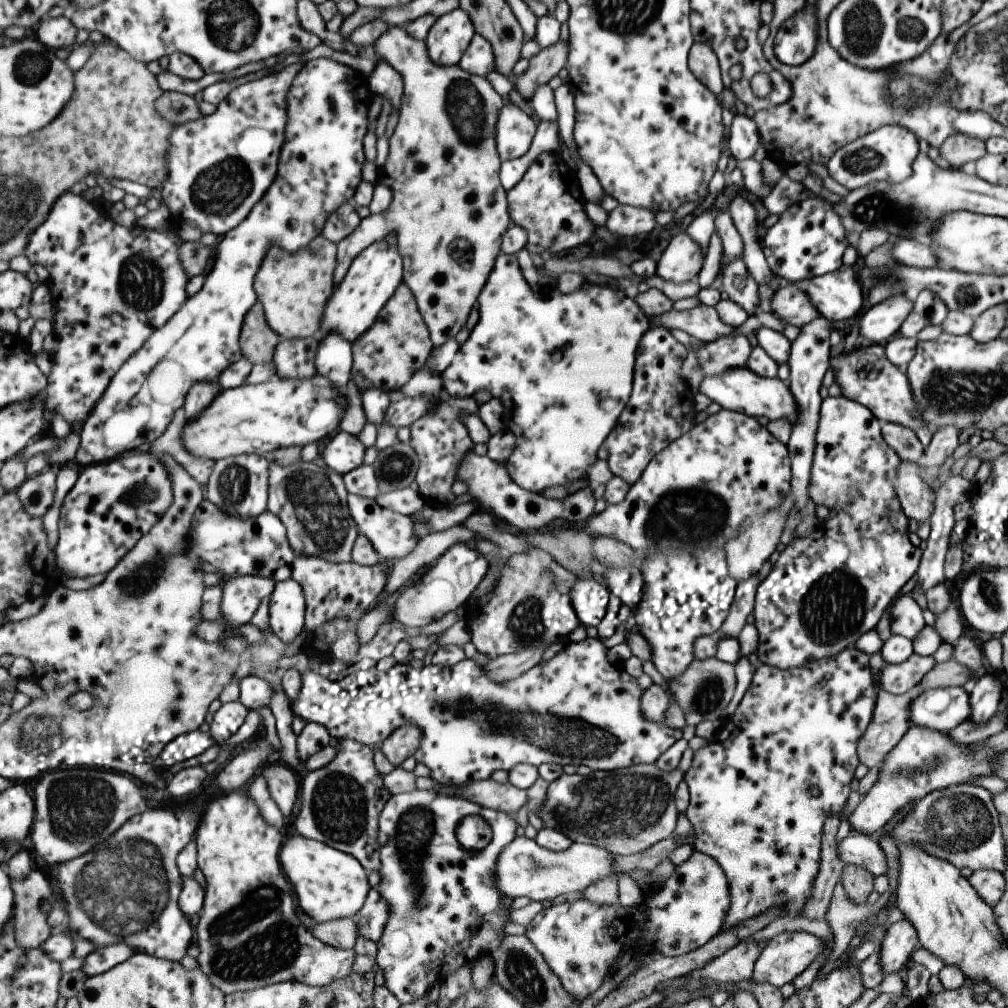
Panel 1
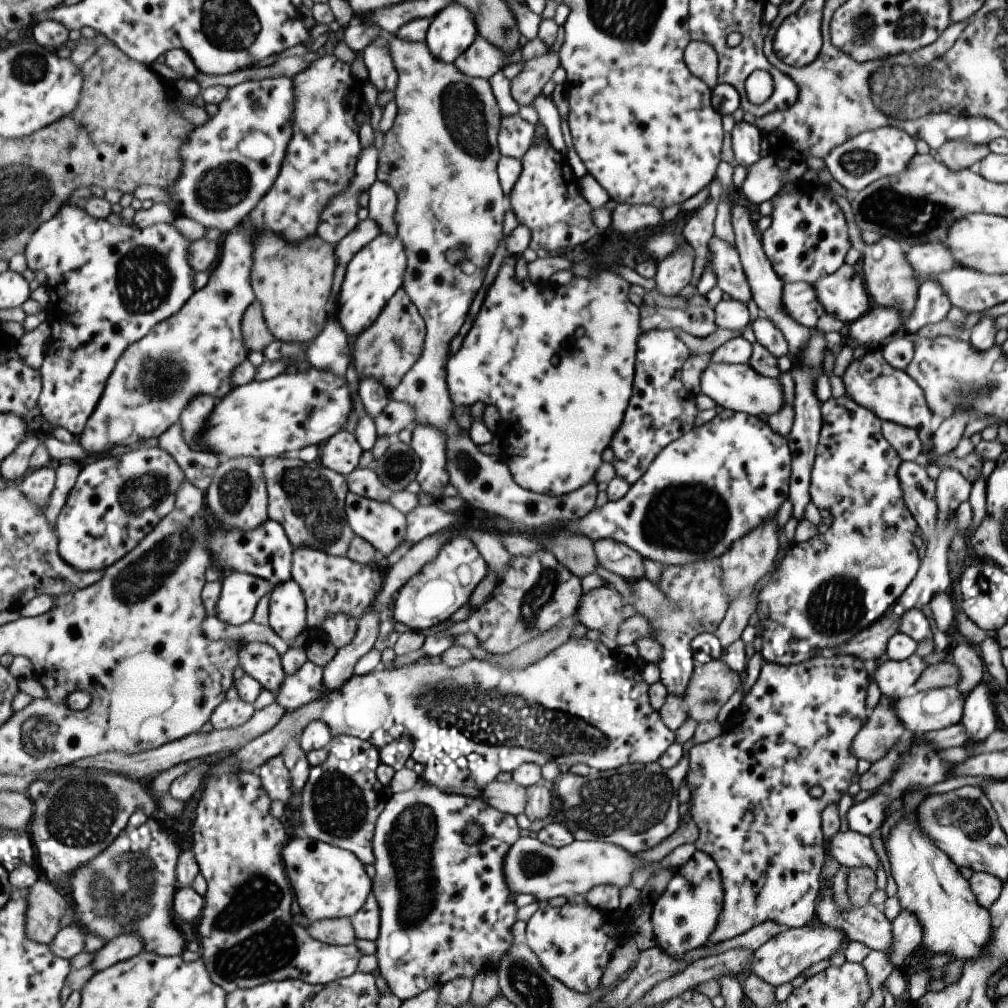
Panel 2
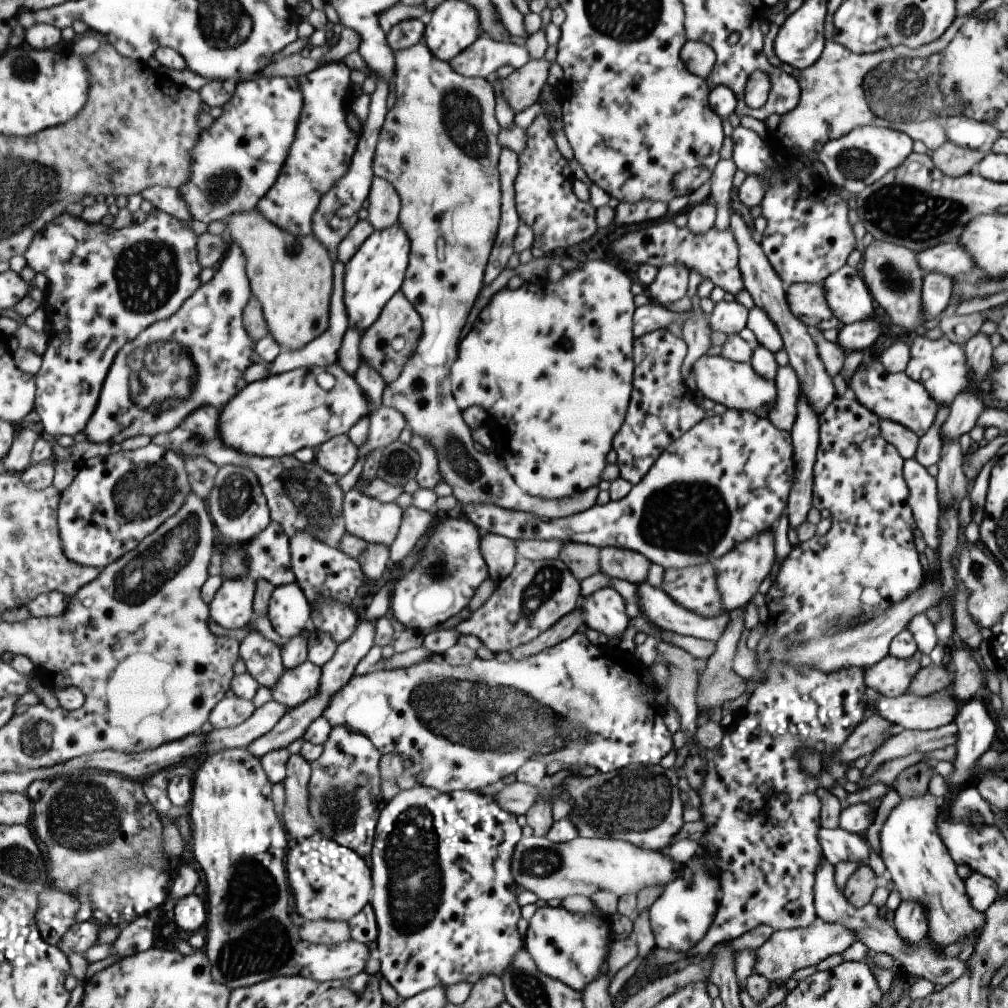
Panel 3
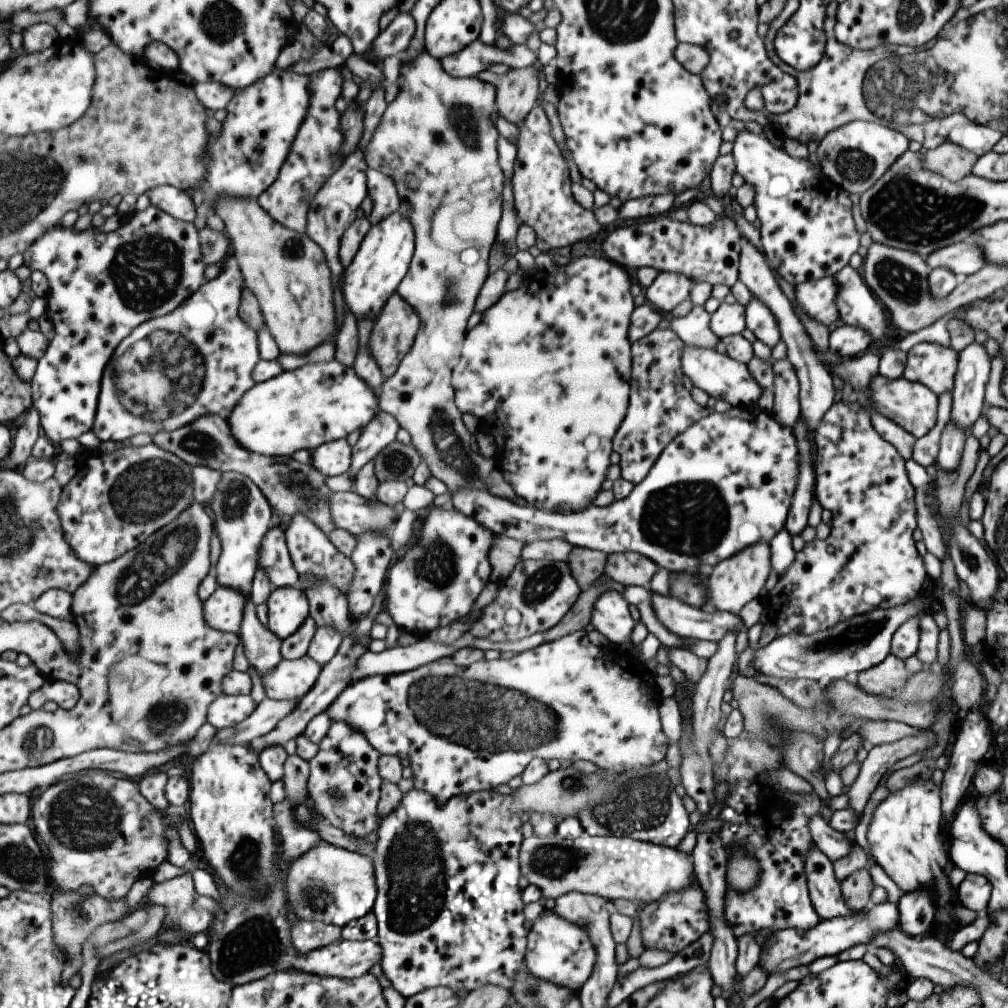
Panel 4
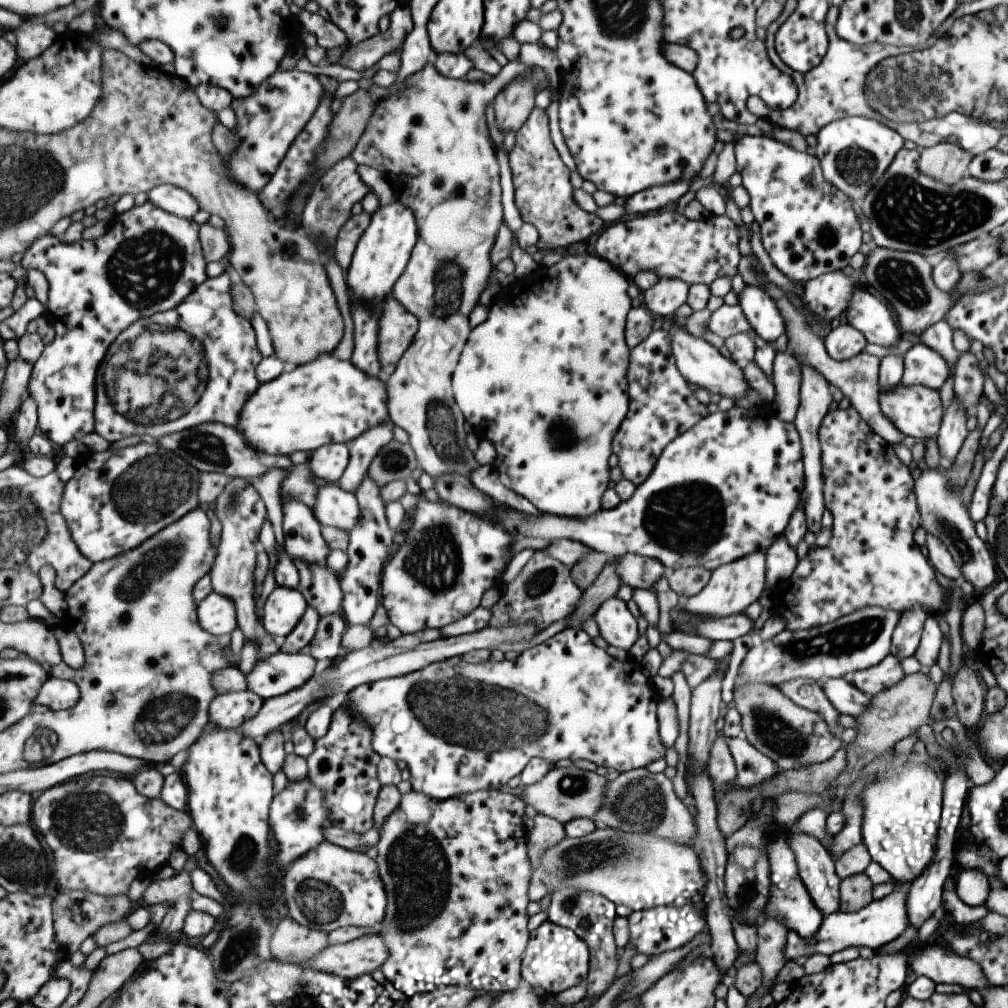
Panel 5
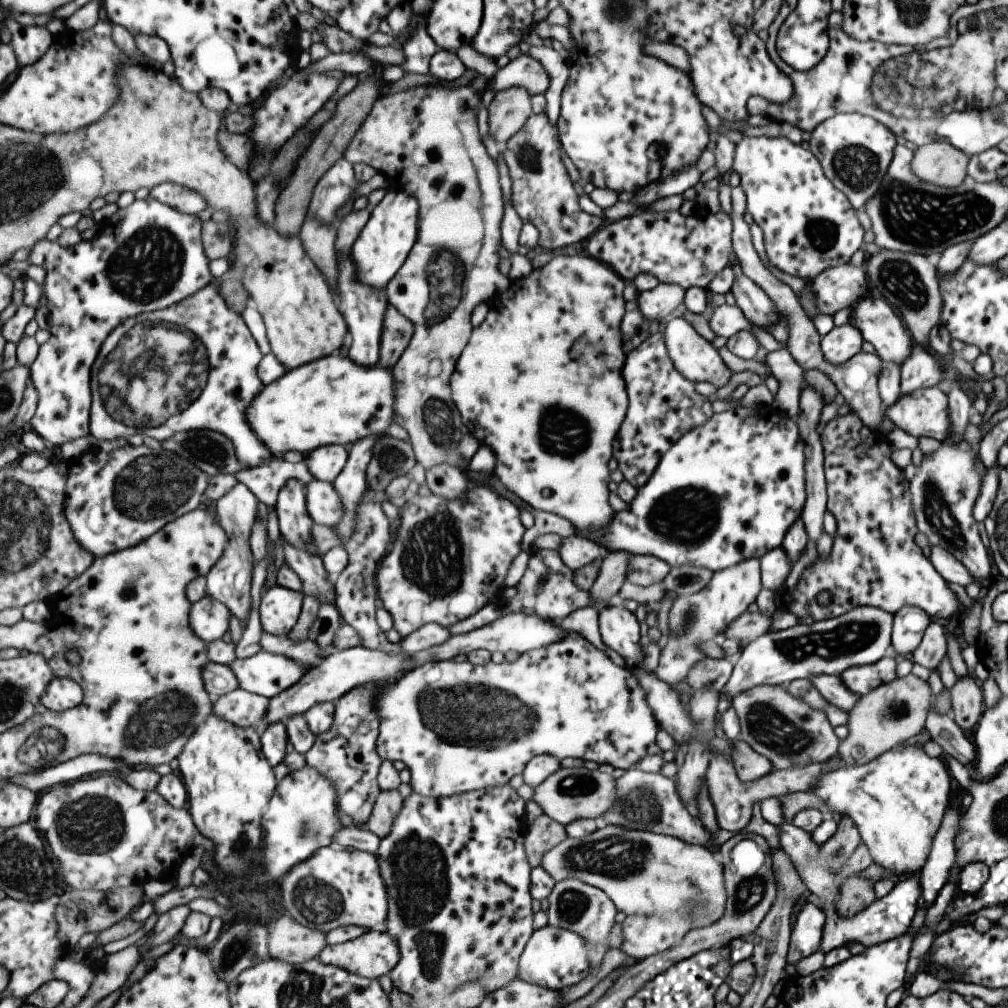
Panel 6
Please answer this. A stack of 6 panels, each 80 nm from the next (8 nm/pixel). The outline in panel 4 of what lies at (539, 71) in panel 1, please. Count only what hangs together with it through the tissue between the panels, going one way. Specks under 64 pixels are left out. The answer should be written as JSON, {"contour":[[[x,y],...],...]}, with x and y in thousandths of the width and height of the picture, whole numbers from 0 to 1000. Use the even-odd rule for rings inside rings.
{"contour":[[[531,65],[509,68],[504,73],[497,74],[483,69],[473,73],[471,77],[493,87],[492,109],[510,124],[516,120],[521,121],[534,105],[537,71]]]}

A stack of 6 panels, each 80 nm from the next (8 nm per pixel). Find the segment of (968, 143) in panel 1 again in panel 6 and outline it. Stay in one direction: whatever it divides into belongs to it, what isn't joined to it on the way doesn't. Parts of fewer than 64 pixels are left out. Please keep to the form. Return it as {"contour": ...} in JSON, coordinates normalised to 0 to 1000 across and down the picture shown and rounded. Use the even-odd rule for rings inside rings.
{"contour":[[[927,140],[906,150],[902,169],[918,183],[932,187],[952,185],[961,156],[937,140]]]}

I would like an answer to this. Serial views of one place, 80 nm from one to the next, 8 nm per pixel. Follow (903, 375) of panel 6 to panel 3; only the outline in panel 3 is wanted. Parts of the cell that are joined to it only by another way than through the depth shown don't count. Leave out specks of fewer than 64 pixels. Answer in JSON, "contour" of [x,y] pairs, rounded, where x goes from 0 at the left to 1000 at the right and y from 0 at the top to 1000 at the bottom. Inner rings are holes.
{"contour":[[[915,331],[902,340],[902,359],[897,371],[903,377],[912,379],[929,403],[941,403],[947,393],[961,385],[961,363],[957,361],[957,349],[951,341],[944,341],[938,335],[930,337],[918,335]]]}

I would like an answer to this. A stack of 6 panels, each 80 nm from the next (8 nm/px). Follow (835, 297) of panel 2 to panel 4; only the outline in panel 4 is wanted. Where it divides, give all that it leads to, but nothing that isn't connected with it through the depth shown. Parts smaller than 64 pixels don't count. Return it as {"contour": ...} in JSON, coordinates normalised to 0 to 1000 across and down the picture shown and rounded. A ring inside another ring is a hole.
{"contour":[[[839,263],[826,275],[830,286],[827,304],[830,306],[831,320],[854,325],[870,338],[881,329],[880,311],[864,294],[857,282],[853,269]]]}

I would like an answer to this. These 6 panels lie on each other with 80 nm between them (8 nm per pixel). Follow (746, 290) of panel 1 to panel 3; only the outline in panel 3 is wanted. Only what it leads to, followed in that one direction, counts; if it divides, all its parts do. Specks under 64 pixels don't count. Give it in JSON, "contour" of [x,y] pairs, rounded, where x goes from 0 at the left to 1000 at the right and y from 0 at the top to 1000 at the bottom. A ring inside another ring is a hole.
{"contour":[[[666,218],[644,220],[642,225],[616,232],[606,242],[606,250],[617,263],[623,260],[642,262],[654,268],[658,264],[676,262],[682,268],[691,268],[696,277],[703,278],[705,282],[728,295],[738,286],[732,268],[732,245],[723,226],[711,228],[709,224],[705,224],[699,232],[688,232],[686,228],[682,228],[682,224],[673,226]]]}

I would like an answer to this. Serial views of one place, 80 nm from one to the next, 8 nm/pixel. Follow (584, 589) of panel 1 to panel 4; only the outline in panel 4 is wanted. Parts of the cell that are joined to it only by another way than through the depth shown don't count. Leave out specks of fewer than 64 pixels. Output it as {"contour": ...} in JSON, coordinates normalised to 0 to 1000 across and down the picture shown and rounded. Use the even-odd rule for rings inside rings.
{"contour":[[[602,584],[588,602],[585,619],[610,641],[625,635],[626,625],[631,618],[626,614],[622,600],[616,589]]]}

